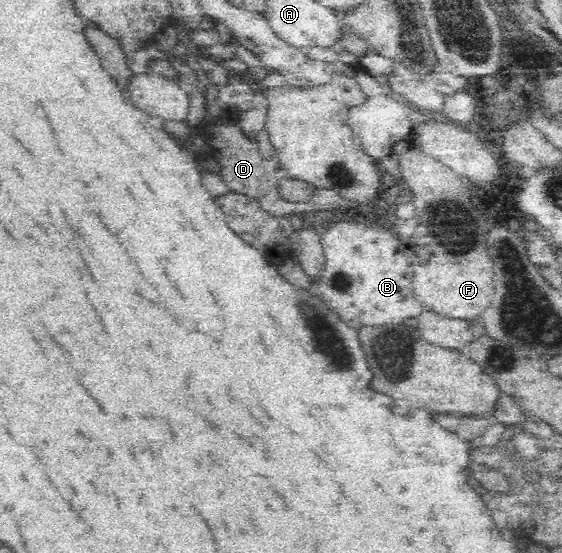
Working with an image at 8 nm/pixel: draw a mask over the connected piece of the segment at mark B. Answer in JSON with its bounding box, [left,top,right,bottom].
[310,213,422,328]

